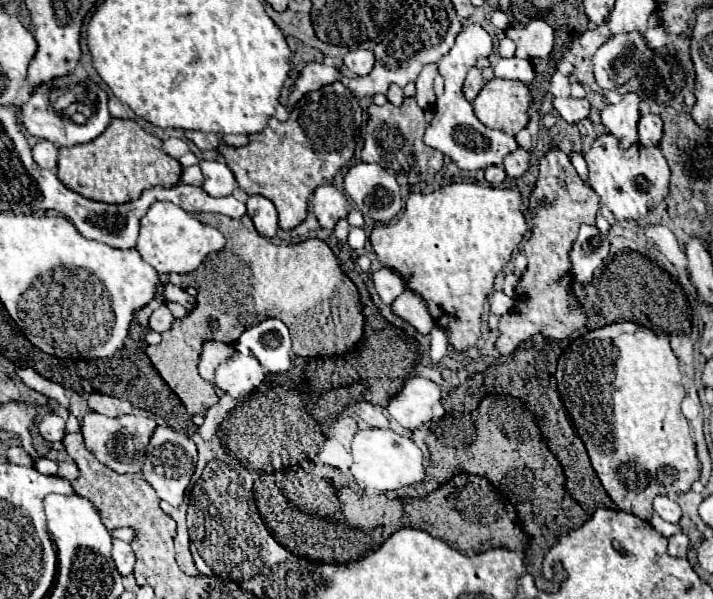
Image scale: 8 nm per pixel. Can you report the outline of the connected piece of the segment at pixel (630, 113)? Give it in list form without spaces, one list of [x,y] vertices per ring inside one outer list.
[[[626,93],[624,99],[616,105],[606,105],[602,109],[602,123],[612,133],[622,147],[632,147],[638,143],[636,125],[640,119],[640,97],[636,93]]]

